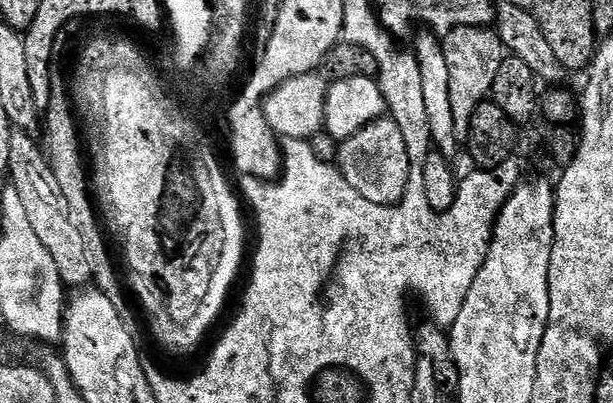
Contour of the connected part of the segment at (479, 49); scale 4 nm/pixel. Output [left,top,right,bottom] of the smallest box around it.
[442,26,505,135]

